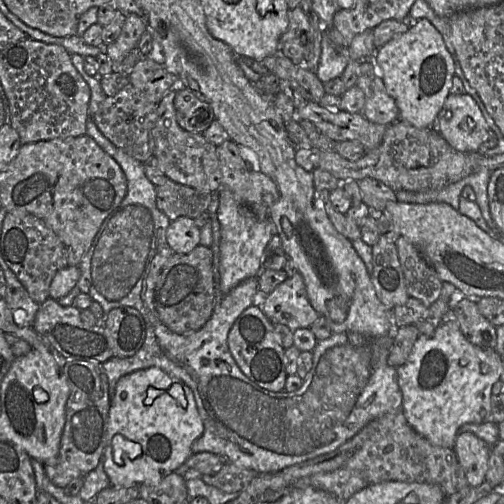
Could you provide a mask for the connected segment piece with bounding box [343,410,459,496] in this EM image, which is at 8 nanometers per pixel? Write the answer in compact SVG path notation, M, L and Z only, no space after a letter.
M403 410L385 413L368 427L368 440L343 467L357 470L368 477L369 484L386 481L418 482L438 485L445 496L458 491L456 468L459 464L454 449L437 446L417 433L408 423Z

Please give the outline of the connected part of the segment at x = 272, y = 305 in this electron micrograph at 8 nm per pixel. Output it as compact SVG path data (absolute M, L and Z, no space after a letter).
M297 273L268 295L259 296L262 311L273 324L284 324L293 332L310 328L320 314L311 305L304 278Z

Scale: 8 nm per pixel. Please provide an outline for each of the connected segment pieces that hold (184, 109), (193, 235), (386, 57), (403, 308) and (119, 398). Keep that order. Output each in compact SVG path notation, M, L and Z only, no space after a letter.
M183 89L176 92L174 109L179 126L183 130L194 134L202 134L202 132L204 132L215 120L214 112L211 106L208 103L198 99L189 89Z
M188 217L171 221L167 228L166 239L173 253L188 254L200 245L201 229Z
M425 18L413 21L407 32L379 48L374 59L387 93L398 107L397 121L407 122L416 128L432 128L451 93L452 78L455 75L454 60L441 33Z
M409 297L404 305L394 307L392 314L395 326L414 325L419 329L420 335L431 336L437 328L431 323L429 307L413 297Z
M157 367L137 370L122 376L116 384L108 413L104 471L110 486L130 487L158 484L174 472L192 454L192 444L204 431L192 390L182 380Z

